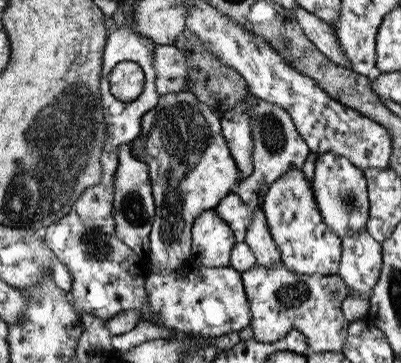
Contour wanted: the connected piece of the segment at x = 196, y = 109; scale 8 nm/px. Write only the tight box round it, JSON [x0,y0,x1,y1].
[132,92,242,274]

